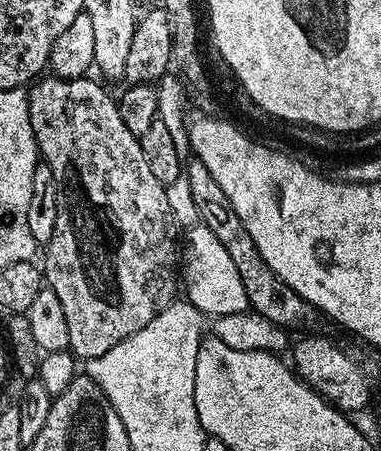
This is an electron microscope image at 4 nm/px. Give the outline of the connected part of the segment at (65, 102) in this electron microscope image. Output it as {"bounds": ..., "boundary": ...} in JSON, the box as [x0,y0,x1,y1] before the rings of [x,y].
{"bounds":[28,74,180,362],"boundary":[[[50,74],[39,79],[28,92],[32,134],[38,143],[41,159],[48,166],[52,166],[52,174],[56,178],[56,186],[58,187],[56,230],[52,230],[50,243],[45,245],[44,248],[44,252],[46,252],[44,280],[49,288],[54,291],[56,298],[60,298],[60,303],[64,309],[64,315],[68,321],[69,351],[73,352],[75,357],[82,362],[96,358],[100,354],[108,354],[108,350],[112,350],[112,346],[116,346],[116,342],[128,338],[128,334],[136,334],[136,330],[142,329],[143,326],[148,326],[148,322],[152,322],[152,318],[156,318],[156,314],[160,314],[160,310],[164,310],[164,306],[168,306],[170,301],[175,299],[174,284],[176,288],[180,280],[179,273],[176,271],[176,265],[180,260],[179,253],[176,251],[176,244],[174,248],[176,225],[172,214],[169,212],[166,189],[160,182],[156,182],[152,169],[144,159],[144,150],[140,146],[138,137],[134,136],[132,130],[128,130],[128,126],[124,126],[123,120],[120,119],[120,110],[115,97],[113,95],[110,97],[96,81],[90,79],[66,80],[62,76]]]}

